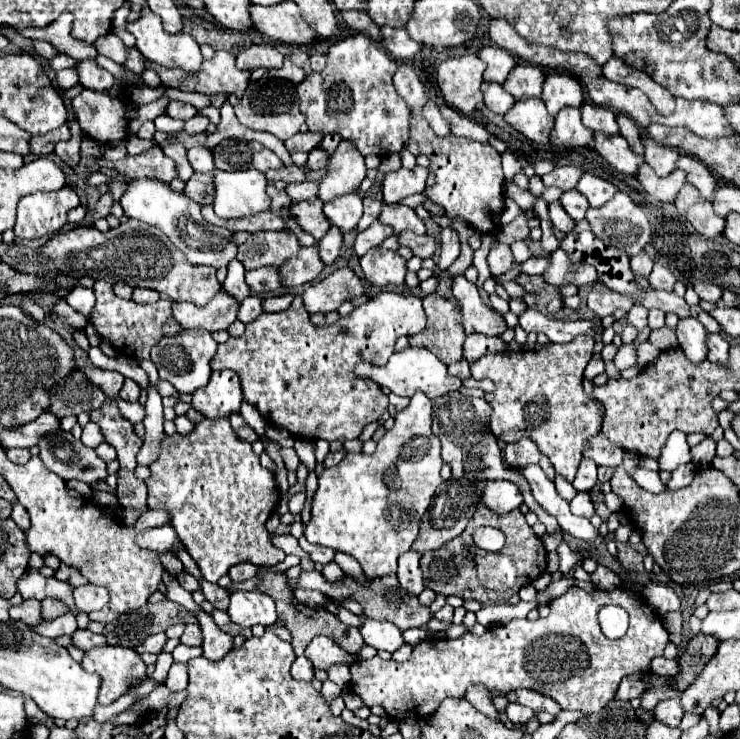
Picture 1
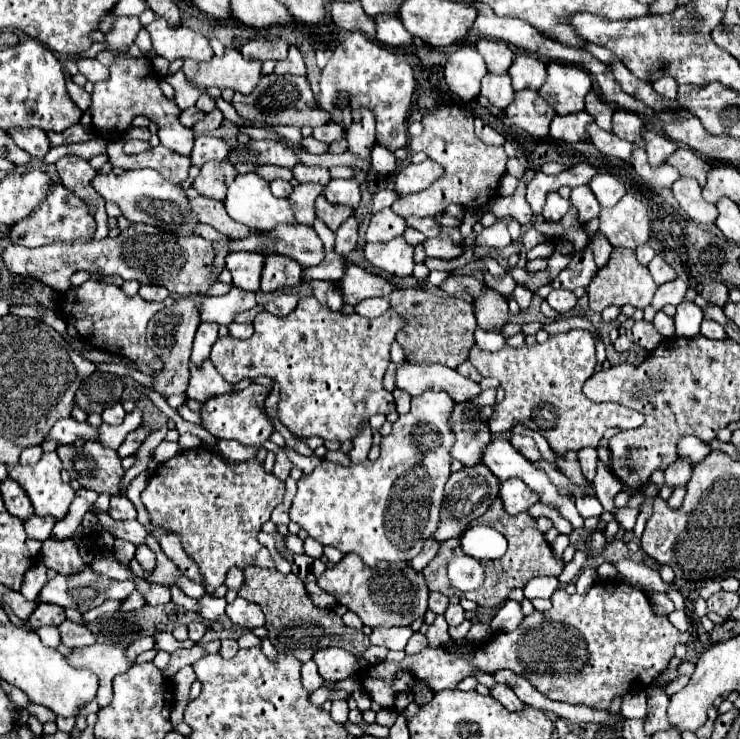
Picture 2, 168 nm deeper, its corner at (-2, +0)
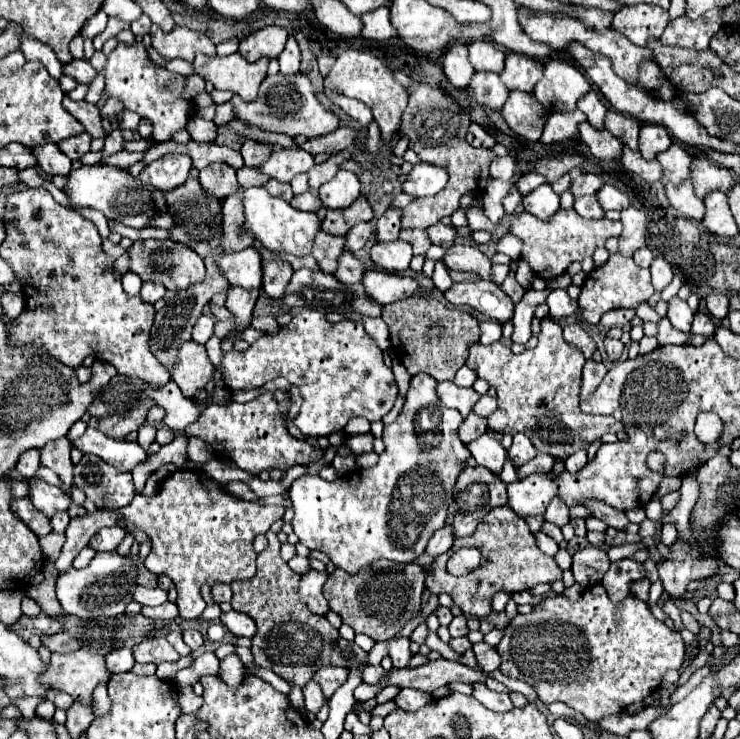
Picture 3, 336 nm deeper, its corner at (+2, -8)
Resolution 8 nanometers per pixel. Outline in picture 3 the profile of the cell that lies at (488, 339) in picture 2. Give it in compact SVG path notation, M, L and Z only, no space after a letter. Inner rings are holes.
M488 320L488 322L480 324L480 344L490 346L492 342L500 340L500 336L502 336L502 326L498 322Z

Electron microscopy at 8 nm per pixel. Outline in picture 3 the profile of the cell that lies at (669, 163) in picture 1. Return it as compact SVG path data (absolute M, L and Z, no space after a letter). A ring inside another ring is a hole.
M644 124L640 130L640 154L646 160L654 160L660 152L668 150L668 146L672 146L672 140L668 136L668 132L664 130L664 126L652 126L652 124Z

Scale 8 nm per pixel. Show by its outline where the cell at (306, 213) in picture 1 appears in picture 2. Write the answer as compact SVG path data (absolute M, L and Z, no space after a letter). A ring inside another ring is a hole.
M320 196L320 198L316 200L316 216L318 216L320 220L324 220L326 226L328 226L332 232L336 232L346 218L354 216L354 210L348 208L348 206L340 206L340 204L330 204L324 196Z

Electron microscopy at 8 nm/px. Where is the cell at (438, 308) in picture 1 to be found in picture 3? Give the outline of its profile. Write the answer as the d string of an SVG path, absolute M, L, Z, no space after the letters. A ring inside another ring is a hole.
M410 296L400 302L392 302L382 308L382 318L390 330L394 356L400 364L404 364L410 376L426 372L436 382L454 380L456 370L462 368L468 358L470 346L478 342L478 320L468 310L442 304L434 298ZM432 322L440 326L440 338L430 338L428 332Z

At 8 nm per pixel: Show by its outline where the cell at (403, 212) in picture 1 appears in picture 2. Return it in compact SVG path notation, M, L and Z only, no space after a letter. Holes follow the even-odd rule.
M410 216L406 218L406 224L420 230L426 238L436 238L440 234L440 224L436 222L436 218L428 216L428 218L416 218L416 216Z

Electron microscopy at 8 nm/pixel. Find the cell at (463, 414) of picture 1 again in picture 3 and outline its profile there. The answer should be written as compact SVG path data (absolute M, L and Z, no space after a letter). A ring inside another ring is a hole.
M468 414L468 418L458 428L458 436L464 444L470 444L478 436L482 436L484 432L486 432L486 418L476 416L476 414Z

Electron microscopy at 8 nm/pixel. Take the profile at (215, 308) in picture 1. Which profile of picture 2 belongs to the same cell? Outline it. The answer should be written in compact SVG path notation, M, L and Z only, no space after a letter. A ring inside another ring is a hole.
M232 286L230 292L224 296L218 296L218 298L204 296L202 304L200 304L200 316L206 322L216 322L216 324L228 326L236 314L252 310L256 304L258 302L256 302L254 292Z

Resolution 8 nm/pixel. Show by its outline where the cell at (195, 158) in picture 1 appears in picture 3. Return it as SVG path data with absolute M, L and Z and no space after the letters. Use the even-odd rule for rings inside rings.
M190 140L188 144L178 144L178 142L170 142L168 146L170 152L176 152L176 154L188 154L194 162L194 168L196 170L202 170L206 168L208 164L214 164L214 162L226 162L228 166L234 166L236 170L240 166L244 166L244 160L240 156L240 152L228 148L228 146L218 146L214 142L196 142L196 140Z

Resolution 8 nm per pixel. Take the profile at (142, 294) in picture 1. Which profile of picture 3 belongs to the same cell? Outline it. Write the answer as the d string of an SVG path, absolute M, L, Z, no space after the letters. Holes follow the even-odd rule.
M144 282L144 284L142 284L140 298L142 298L144 302L148 302L148 304L154 304L156 300L164 298L164 294L166 294L166 288L164 288L164 286L160 286L160 284L150 284L150 282Z

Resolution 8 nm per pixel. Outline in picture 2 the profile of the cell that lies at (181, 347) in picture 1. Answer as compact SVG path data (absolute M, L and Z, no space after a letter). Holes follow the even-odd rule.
M202 322L196 330L192 362L200 366L200 362L204 362L204 358L208 358L210 348L216 340L218 340L218 324L216 322Z

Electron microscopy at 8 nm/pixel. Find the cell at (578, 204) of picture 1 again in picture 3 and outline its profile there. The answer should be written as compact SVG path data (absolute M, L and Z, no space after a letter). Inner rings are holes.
M584 196L574 202L574 210L584 218L604 218L604 210L600 208L596 196Z

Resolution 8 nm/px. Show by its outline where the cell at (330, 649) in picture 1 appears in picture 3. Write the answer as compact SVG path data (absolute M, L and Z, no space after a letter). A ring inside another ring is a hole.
M322 666L316 674L314 674L314 680L320 684L322 692L326 698L330 698L338 686L344 684L348 676L348 668L340 668L340 666Z

